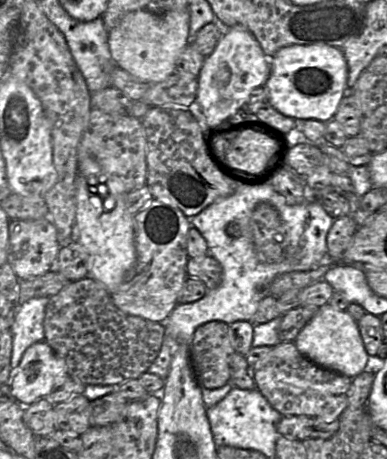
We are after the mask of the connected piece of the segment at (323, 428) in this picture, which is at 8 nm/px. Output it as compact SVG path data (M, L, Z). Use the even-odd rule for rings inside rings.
M305 415L283 416L277 424L277 431L282 436L300 441L313 438L329 439L338 430L338 419L326 422L321 418Z

